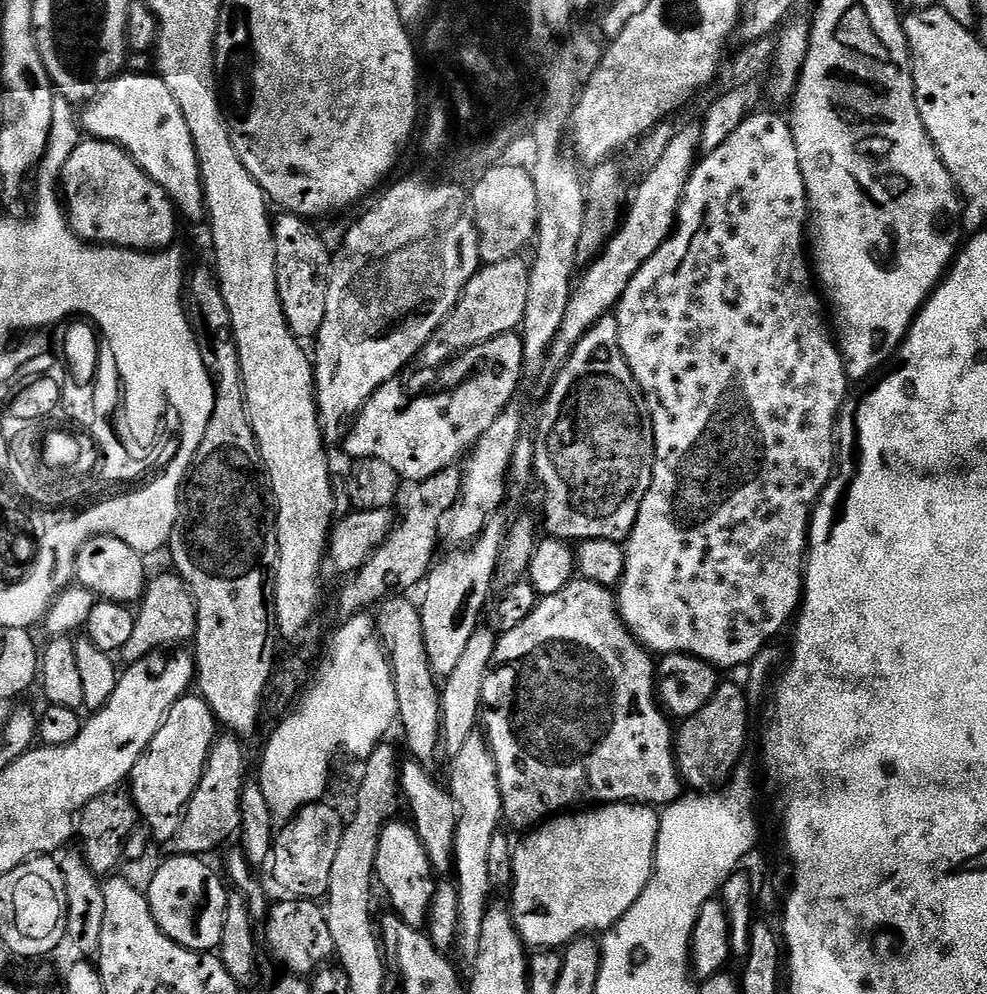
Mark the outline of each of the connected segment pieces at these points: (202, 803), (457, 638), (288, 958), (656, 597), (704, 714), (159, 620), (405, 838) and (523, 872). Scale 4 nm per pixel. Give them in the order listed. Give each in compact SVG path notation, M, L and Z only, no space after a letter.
M224 734L217 739L216 745L210 750L210 758L206 762L206 770L202 774L202 782L198 782L198 790L194 794L187 808L180 817L180 825L172 840L167 841L167 851L173 856L207 857L207 852L220 848L228 839L235 837L242 822L242 794L245 784L249 783L248 756L244 753L241 737L235 734Z
M493 516L477 540L459 550L452 550L445 560L443 557L428 573L428 579L423 585L424 601L418 604L422 634L426 638L426 652L432 673L437 678L447 678L454 674L470 638L474 638L476 629L481 627L480 615L488 604L488 595L492 592L496 576L498 580L502 551L506 546L506 528L504 532L502 516Z
M284 898L281 904L273 903L269 907L264 922L263 939L264 936L268 939L269 950L276 955L278 963L288 967L285 969L291 975L307 977L325 967L336 955L334 939L327 925L327 914L315 900Z
M757 110L747 116L742 126L738 126L738 130L734 130L734 134L730 134L718 150L707 153L697 163L684 191L680 210L676 213L672 235L658 254L654 254L654 258L650 258L650 262L634 274L630 286L626 286L626 294L622 294L614 309L620 349L634 374L636 385L640 387L640 395L650 417L652 441L656 443L652 481L626 541L626 570L618 585L620 617L649 653L660 652L659 655L665 657L681 652L696 656L718 670L743 669L773 643L772 639L784 627L789 627L802 603L808 528L812 525L812 512L831 480L838 460L838 421L844 401L850 395L844 360L830 331L821 293L814 287L814 272L806 255L809 215L808 195L798 162L798 150L794 146L792 125L785 117L783 120L772 112Z
M721 682L710 702L675 729L676 769L680 771L681 781L692 787L689 789L704 794L733 779L732 771L743 758L744 747L748 744L748 708L750 701L741 685L739 688L736 684Z
M168 570L161 576L153 575L149 579L144 589L144 598L138 604L134 635L130 637L130 642L126 642L122 656L123 659L126 658L125 661L135 662L146 658L152 652L187 645L195 635L196 603L192 592L181 576Z
M396 818L385 824L378 838L375 879L384 887L384 892L388 895L388 900L392 903L391 911L400 919L404 920L412 928L423 929L428 923L428 911L432 909L432 899L436 893L437 877L430 858L426 854L426 846L422 846L422 838L418 838L416 829L411 823L401 821Z
M627 802L623 804L592 806L587 810L573 811L571 814L556 814L543 821L539 826L531 829L525 835L528 837L521 844L517 843L515 845L512 854L514 878L512 879L512 887L510 889L510 895L512 895L512 900L510 899L512 921L525 945L532 950L560 950L571 944L578 936L596 934L596 931L603 934L609 928L614 927L622 918L622 914L626 914L626 910L630 910L630 906L634 906L634 902L638 902L642 890L646 890L646 886L650 882L652 866L656 862L656 839L658 838L659 829L660 817L651 807L643 804L629 804Z

